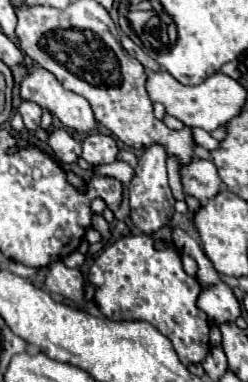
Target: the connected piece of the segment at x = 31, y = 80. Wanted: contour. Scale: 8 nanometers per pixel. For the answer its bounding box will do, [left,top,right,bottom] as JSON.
[20,65,96,133]

